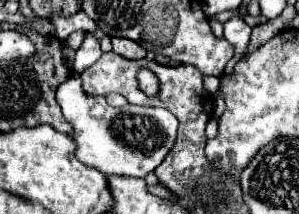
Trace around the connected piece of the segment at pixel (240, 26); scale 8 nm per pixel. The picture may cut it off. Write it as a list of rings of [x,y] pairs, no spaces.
[[[233,16],[231,20],[225,22],[225,38],[235,46],[235,56],[229,60],[224,70],[226,75],[231,75],[235,64],[241,60],[247,48],[249,36],[251,36],[251,28],[243,22],[241,16]]]

